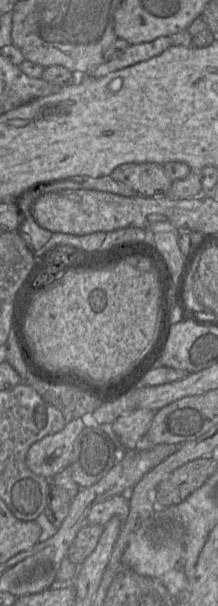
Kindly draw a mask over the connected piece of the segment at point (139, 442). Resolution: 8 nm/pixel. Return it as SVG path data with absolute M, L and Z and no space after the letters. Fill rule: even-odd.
M138 409L130 414L120 416L112 423L113 430L126 451L142 447L156 412Z

